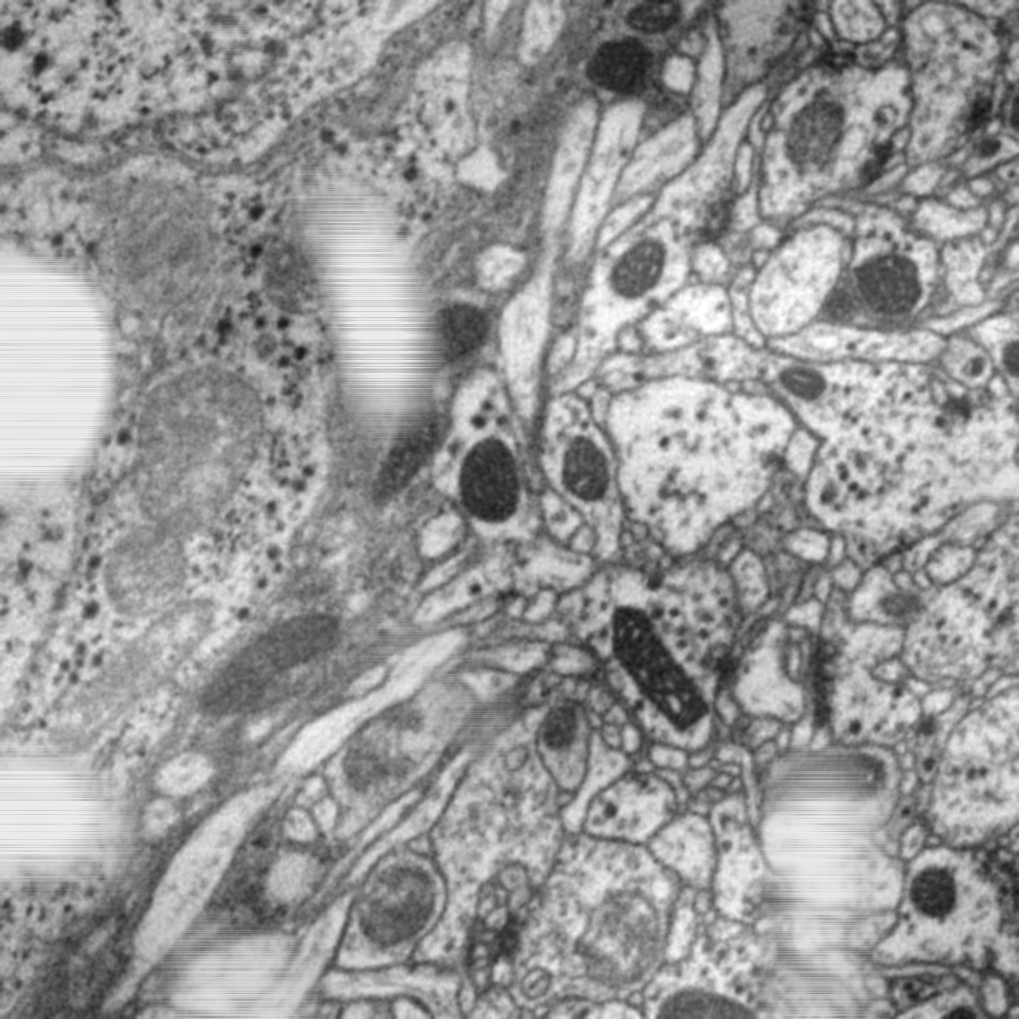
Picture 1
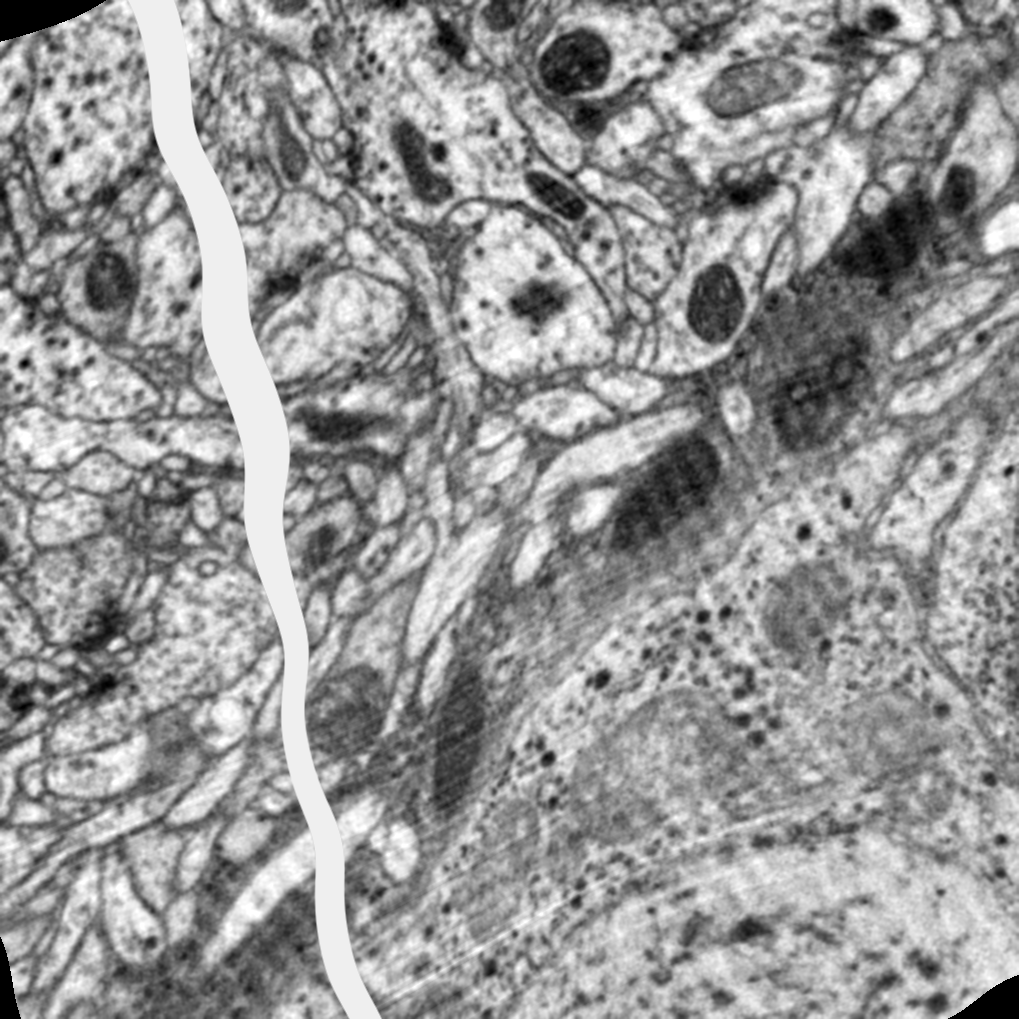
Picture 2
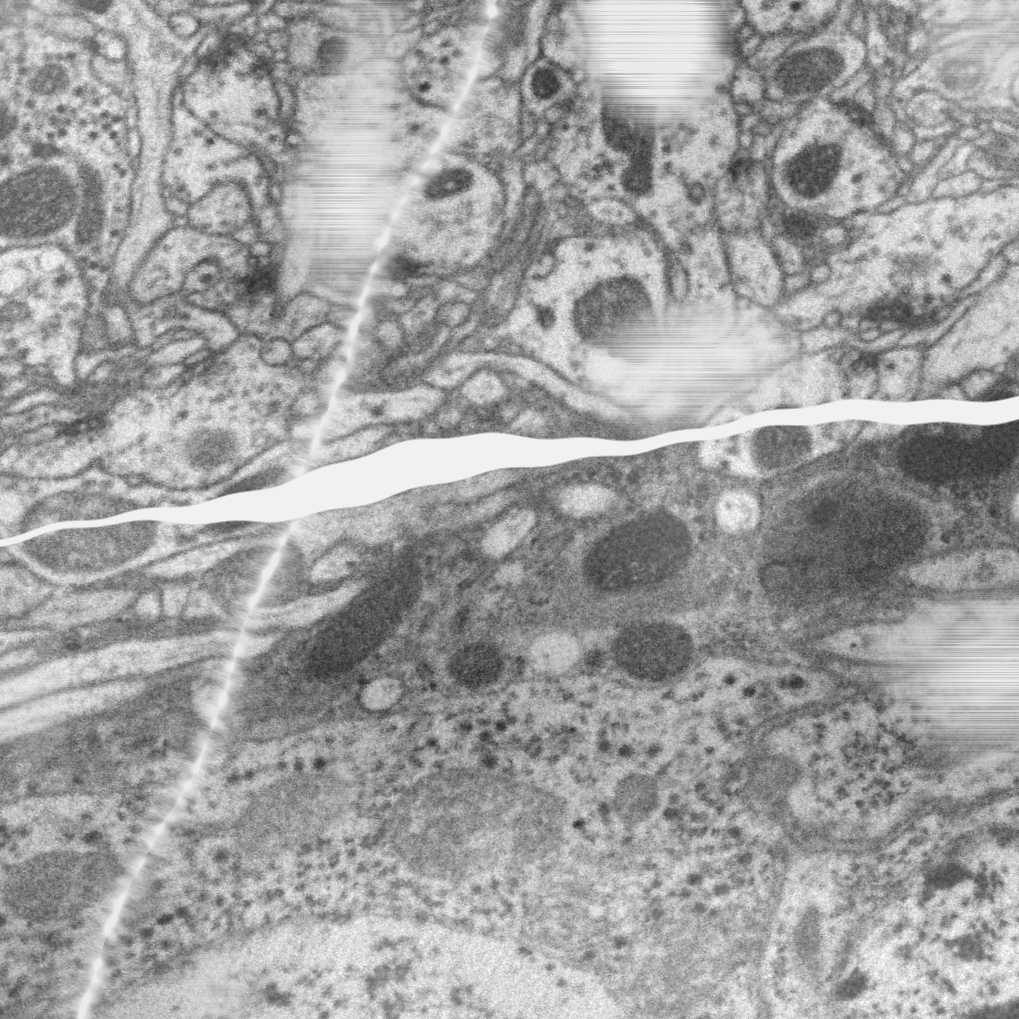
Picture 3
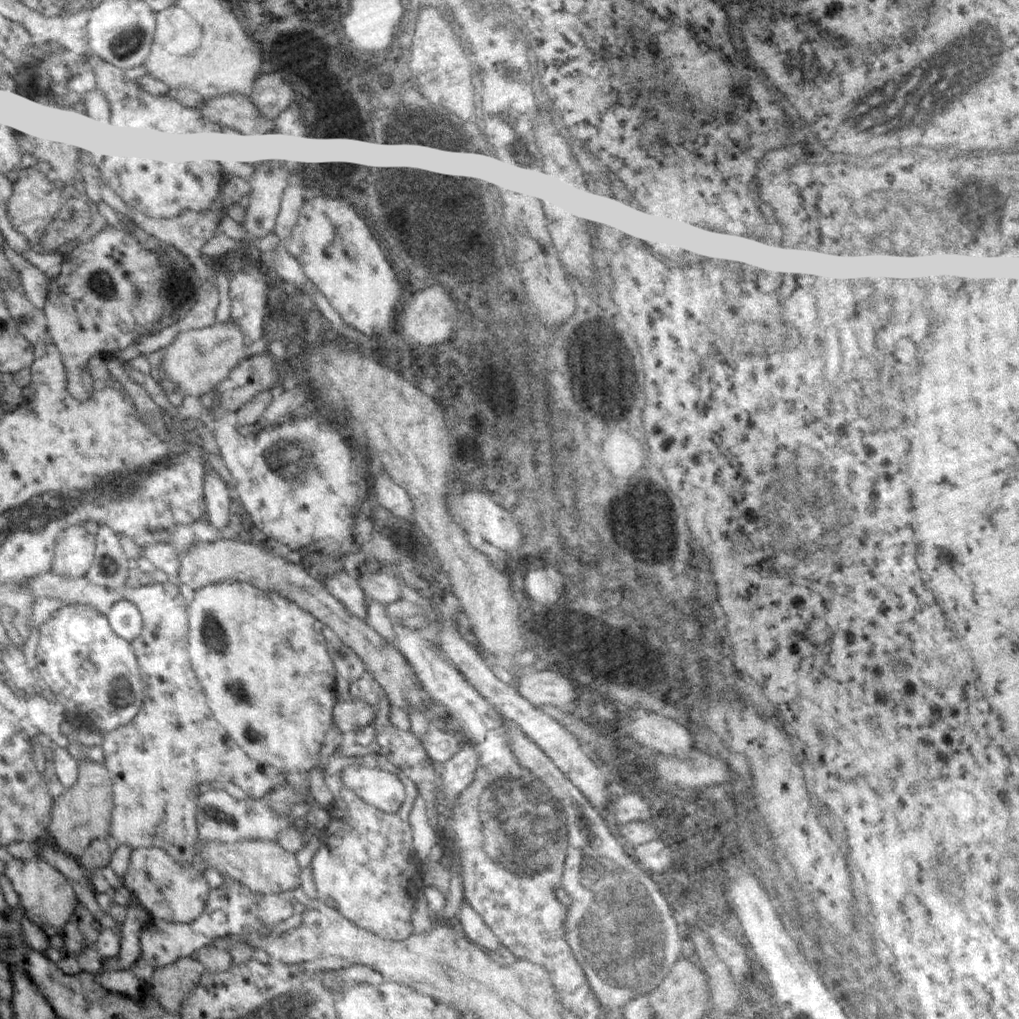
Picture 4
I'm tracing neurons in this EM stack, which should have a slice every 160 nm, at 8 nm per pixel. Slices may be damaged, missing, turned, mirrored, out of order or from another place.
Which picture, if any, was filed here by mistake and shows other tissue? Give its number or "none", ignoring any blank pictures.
none

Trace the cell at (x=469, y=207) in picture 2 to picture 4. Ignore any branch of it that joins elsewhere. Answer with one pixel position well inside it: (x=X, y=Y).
(x=216, y=497)

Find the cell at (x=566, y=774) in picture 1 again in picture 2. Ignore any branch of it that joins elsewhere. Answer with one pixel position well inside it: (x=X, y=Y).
(x=329, y=528)

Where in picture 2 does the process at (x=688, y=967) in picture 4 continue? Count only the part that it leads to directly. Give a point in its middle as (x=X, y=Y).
(x=151, y=852)

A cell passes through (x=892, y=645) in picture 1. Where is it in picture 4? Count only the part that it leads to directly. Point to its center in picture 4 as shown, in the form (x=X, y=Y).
(x=176, y=742)

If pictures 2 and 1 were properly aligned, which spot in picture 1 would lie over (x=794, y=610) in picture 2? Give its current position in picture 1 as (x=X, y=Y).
(x=310, y=278)

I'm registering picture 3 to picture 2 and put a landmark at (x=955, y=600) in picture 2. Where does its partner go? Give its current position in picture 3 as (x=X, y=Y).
(x=840, y=833)

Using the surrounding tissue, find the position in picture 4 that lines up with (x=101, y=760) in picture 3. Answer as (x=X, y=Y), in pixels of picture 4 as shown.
(x=831, y=861)

